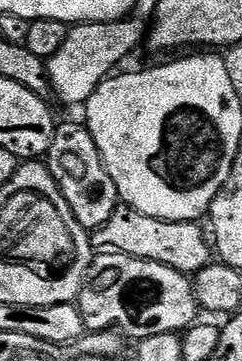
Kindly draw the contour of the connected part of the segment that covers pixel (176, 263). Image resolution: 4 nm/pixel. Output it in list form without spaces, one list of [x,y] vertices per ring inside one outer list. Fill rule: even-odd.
[[[121,207],[114,211],[110,219],[100,229],[91,234],[93,254],[130,255],[147,261],[157,261],[174,271],[185,275],[195,275],[210,264],[214,249],[207,232],[200,230],[195,221],[163,221],[154,219],[142,211],[131,207]]]

